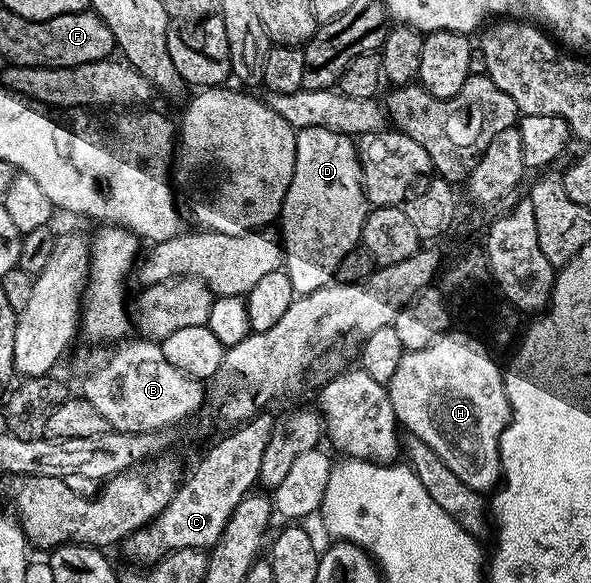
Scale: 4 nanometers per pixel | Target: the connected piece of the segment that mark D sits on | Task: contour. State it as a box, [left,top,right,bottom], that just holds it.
[281,128,368,296]

